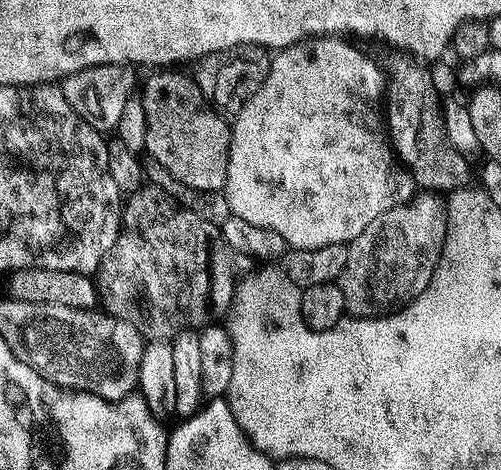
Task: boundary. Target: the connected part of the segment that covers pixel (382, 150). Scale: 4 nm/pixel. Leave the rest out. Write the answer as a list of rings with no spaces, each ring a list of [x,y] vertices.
[[[318,35],[297,41],[285,49],[278,49],[269,58],[269,70],[263,83],[247,99],[247,103],[232,118],[229,134],[229,162],[227,163],[227,183],[224,187],[225,198],[229,204],[229,212],[239,219],[247,219],[247,223],[255,223],[255,227],[271,227],[278,235],[283,235],[286,246],[295,249],[314,249],[328,245],[343,245],[354,241],[379,215],[391,211],[391,207],[401,205],[414,196],[413,176],[404,165],[400,164],[394,154],[393,146],[387,136],[386,126],[382,118],[373,110],[373,104],[383,97],[383,73],[373,66],[372,61],[359,49],[348,45],[335,35]]]

